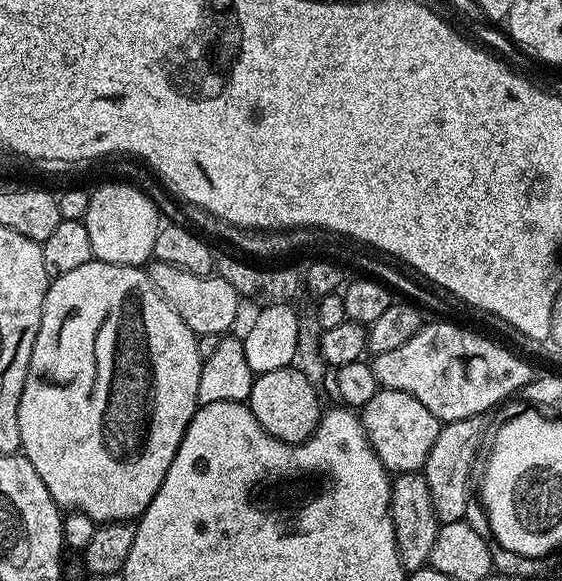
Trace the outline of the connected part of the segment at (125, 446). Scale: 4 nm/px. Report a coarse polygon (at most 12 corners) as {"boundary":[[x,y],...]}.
{"boundary":[[141,266],[51,278],[18,431],[61,510],[132,523],[198,408]]}

